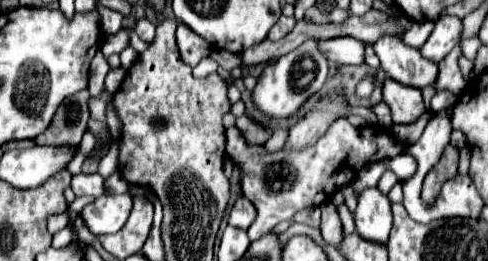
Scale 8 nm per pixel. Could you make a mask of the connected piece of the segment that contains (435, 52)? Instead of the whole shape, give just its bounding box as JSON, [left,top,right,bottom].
[421,16,463,62]

